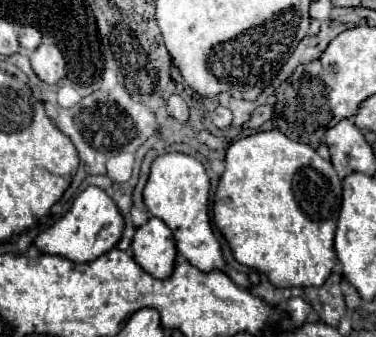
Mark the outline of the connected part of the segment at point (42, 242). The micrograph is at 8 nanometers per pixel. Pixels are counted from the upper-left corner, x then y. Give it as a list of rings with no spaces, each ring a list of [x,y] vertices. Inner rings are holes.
[[[88,187],[74,199],[70,209],[52,227],[42,231],[34,239],[34,245],[42,253],[60,255],[72,259],[74,263],[88,263],[92,259],[98,259],[104,251],[110,251],[118,243],[122,227],[124,219],[114,201],[100,187]]]

